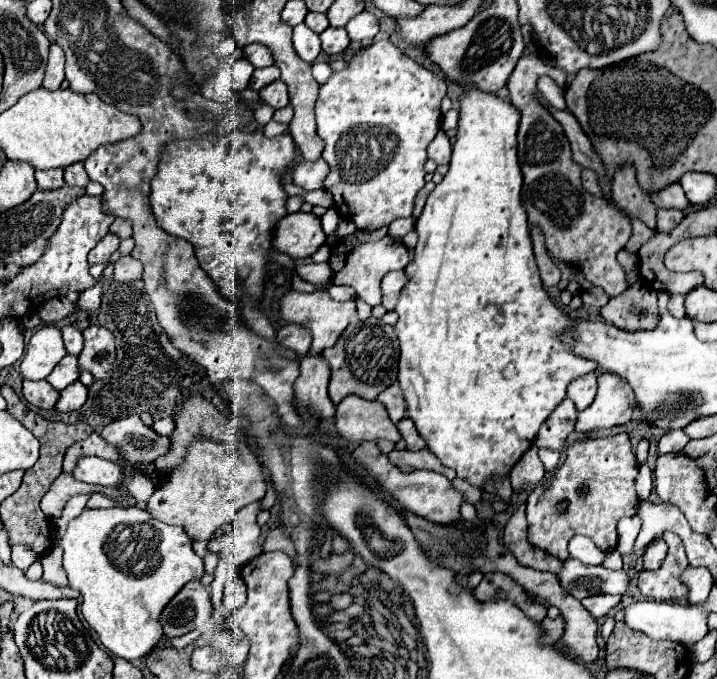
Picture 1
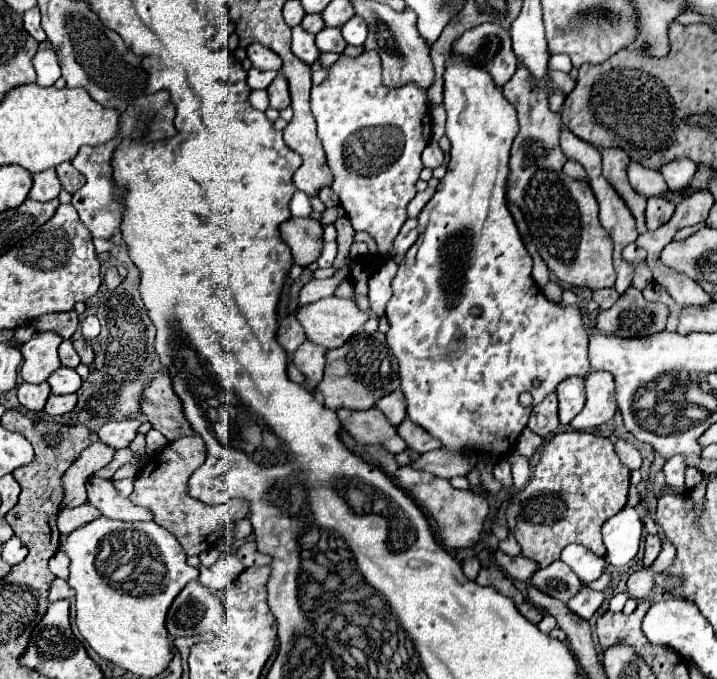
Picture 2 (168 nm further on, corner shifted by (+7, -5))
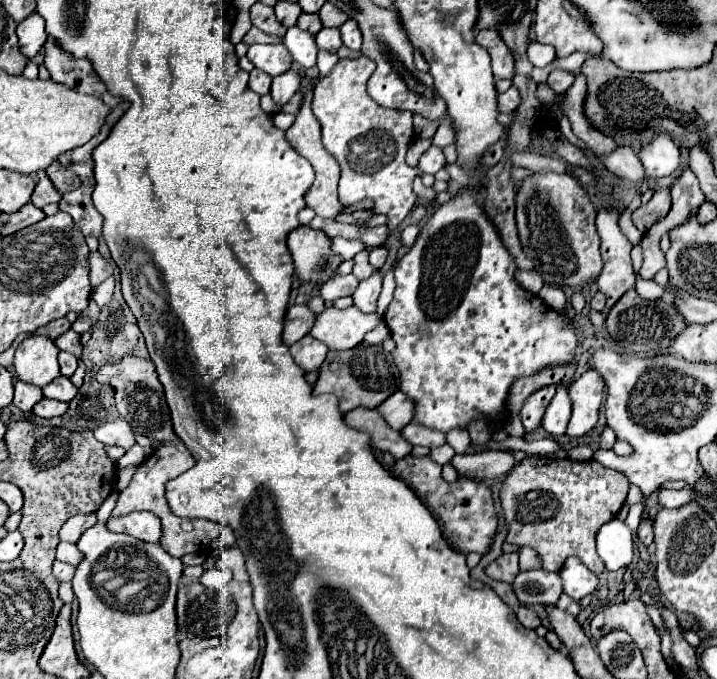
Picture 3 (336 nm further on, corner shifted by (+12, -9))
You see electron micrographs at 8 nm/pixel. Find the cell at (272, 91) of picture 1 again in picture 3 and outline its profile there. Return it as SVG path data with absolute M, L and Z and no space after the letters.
M292 67L290 71L286 71L286 73L272 79L270 95L278 105L284 105L300 89L300 83L302 83L302 75L300 75L300 71L296 67Z

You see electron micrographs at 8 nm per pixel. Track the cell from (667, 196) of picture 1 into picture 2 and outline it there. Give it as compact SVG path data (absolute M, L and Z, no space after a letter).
M635 161L629 163L627 171L629 171L629 183L639 195L649 199L649 197L665 197L669 193L669 187L665 187L665 179L661 179L659 171L647 169Z

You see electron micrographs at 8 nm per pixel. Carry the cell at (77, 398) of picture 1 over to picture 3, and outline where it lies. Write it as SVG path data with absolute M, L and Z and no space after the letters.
M42 399L34 405L32 413L38 415L38 417L44 417L44 419L50 419L50 417L58 417L58 415L64 415L68 409L68 403L62 403L62 401L54 401L54 399Z

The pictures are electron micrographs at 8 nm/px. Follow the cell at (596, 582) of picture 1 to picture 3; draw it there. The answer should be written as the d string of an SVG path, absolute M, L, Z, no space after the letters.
M538 569L518 573L512 589L524 605L556 605L562 595L562 581L559 572Z

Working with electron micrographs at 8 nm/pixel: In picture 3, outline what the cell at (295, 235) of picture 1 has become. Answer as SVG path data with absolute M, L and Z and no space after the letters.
M308 225L298 227L288 235L288 249L294 259L294 271L302 283L322 285L338 273L342 263L342 257L330 247L330 237Z

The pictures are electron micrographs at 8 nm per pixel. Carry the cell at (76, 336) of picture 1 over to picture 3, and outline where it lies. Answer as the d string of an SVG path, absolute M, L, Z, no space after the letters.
M60 353L58 355L58 363L60 363L60 371L64 377L72 377L72 373L76 371L78 359L72 353Z

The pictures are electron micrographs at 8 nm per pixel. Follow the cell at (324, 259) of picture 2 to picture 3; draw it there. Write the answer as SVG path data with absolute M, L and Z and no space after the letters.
M352 273L348 275L336 275L328 280L328 283L320 285L320 293L324 301L336 301L340 297L352 295L359 285L358 279Z

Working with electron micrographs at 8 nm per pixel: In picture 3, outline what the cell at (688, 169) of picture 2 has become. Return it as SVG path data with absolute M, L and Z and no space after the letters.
M656 133L644 147L638 149L646 177L658 179L672 175L680 165L680 151L664 133Z

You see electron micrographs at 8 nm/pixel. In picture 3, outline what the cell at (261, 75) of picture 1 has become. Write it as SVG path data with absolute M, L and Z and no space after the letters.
M260 69L250 71L250 89L256 91L258 95L266 95L270 91L270 81L272 77Z

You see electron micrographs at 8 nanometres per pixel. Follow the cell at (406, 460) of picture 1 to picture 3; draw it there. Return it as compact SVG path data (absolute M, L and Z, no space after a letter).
M482 451L474 455L454 455L452 465L462 477L496 479L508 475L516 461L510 451Z

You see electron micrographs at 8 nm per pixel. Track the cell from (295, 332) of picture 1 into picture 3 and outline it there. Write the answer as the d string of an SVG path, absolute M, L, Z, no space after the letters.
M308 305L290 307L284 321L284 335L282 335L284 343L292 345L304 335L308 335L308 331L314 327L314 319L316 319L316 313L310 311Z

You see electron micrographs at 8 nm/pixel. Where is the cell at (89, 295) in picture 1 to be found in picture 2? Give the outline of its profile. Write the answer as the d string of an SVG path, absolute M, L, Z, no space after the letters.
M89 315L83 319L81 323L81 331L83 331L83 337L85 339L93 339L99 335L99 319L95 315Z

